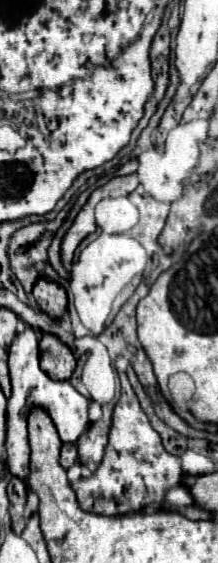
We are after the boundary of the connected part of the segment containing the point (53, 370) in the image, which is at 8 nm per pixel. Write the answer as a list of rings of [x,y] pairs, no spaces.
[[[45,333],[39,341],[39,351],[41,351],[41,369],[51,379],[69,379],[71,377],[77,361],[75,361],[73,351],[59,337]]]

